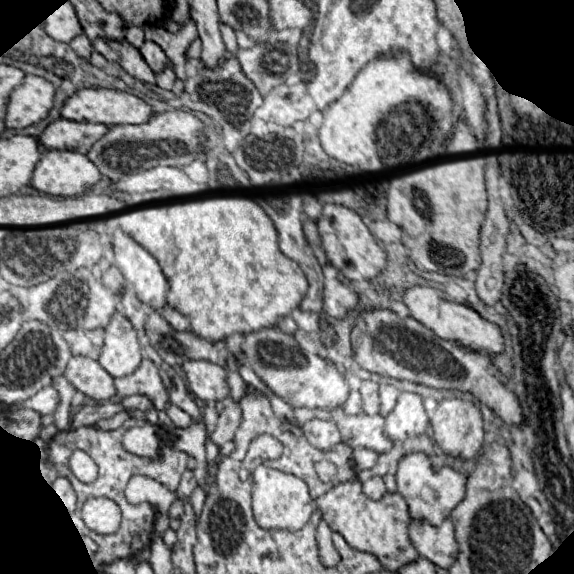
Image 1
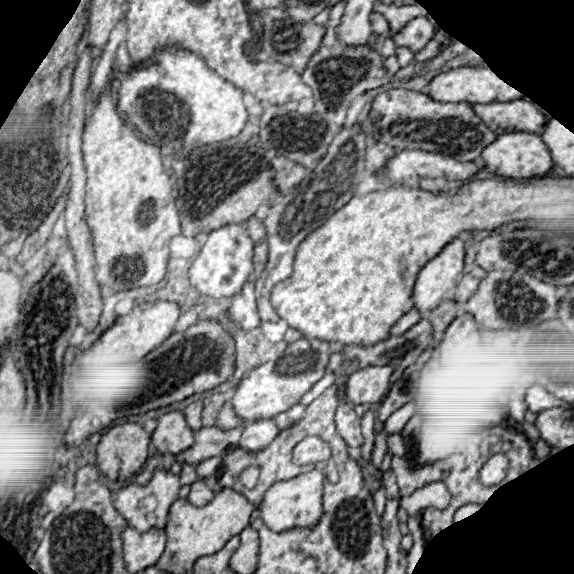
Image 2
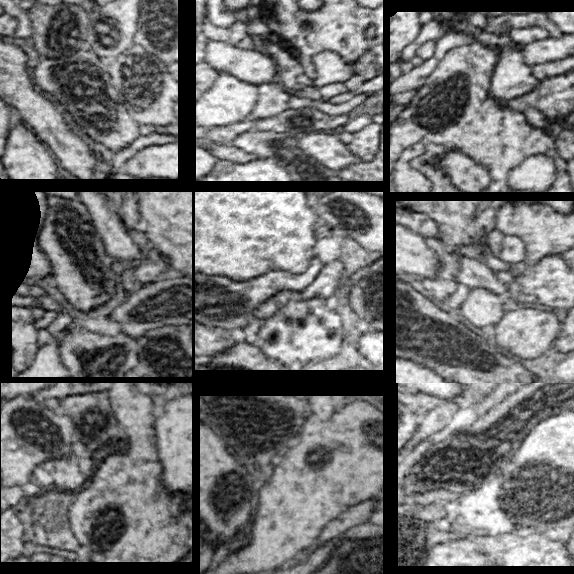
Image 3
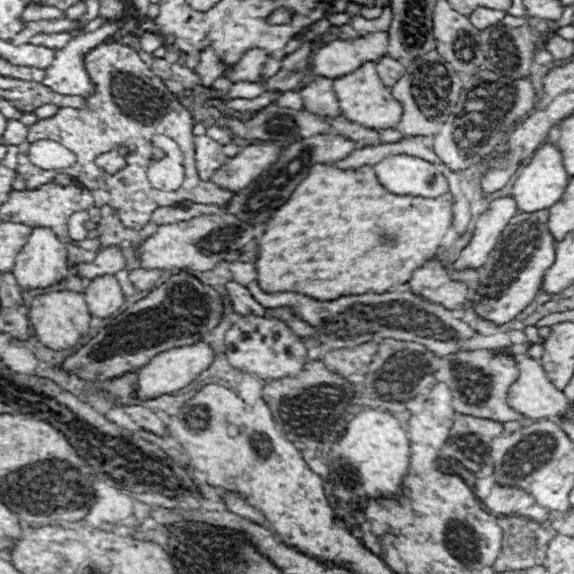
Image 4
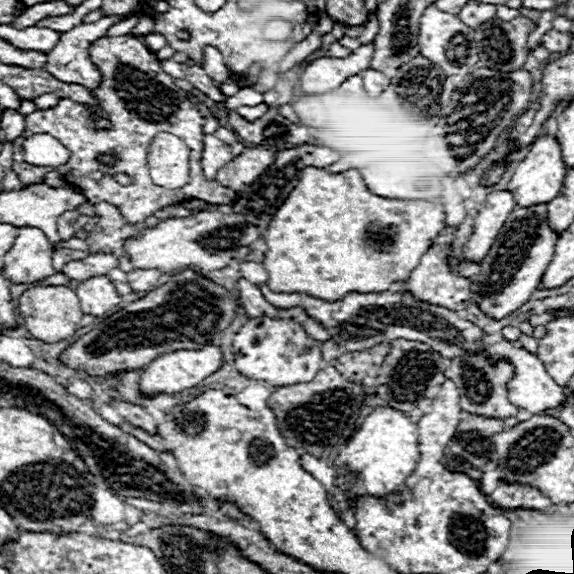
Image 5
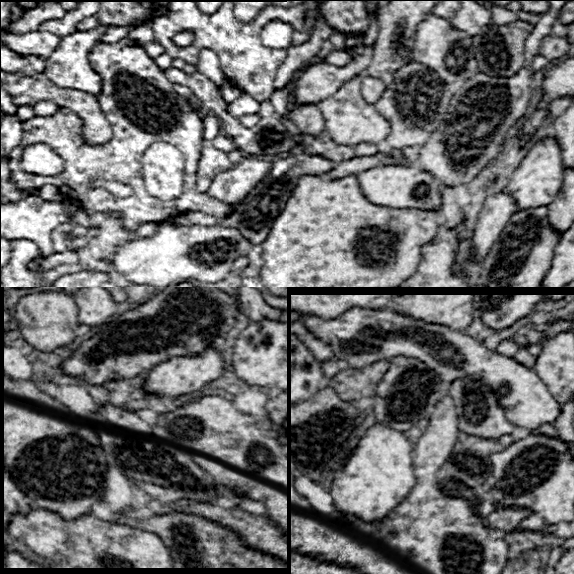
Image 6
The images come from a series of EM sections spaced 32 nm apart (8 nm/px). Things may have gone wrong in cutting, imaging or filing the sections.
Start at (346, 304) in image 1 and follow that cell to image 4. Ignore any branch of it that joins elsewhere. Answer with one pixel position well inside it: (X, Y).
(244, 305)

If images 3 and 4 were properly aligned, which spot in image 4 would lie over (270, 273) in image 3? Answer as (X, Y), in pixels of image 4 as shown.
(295, 293)

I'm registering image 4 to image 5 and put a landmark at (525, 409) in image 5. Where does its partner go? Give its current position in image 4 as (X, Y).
(522, 414)

